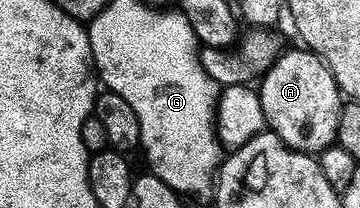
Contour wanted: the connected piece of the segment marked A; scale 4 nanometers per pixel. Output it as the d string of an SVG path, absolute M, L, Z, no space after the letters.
M299 49L300 51L288 51L285 50L281 53L277 59L272 63L272 67L269 71L265 71L262 78L258 83L258 94L261 99L262 113L264 114L264 121L267 130L272 131L279 137L287 147L292 148L294 151L306 151L309 153L319 153L325 151L328 147L333 146L336 143L336 130L338 129L338 117L340 116L340 108L342 106L342 92L339 87L336 86L334 77L330 73L330 69L324 64L323 59L320 56L314 54L314 52L307 49Z

